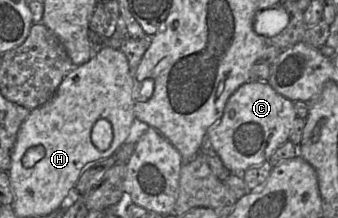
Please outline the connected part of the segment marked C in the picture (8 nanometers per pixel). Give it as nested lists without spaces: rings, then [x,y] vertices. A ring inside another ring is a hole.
[[[247,81],[228,98],[222,117],[206,134],[206,144],[232,174],[242,175],[246,170],[269,161],[271,155],[289,140],[296,117],[294,103],[277,93],[268,82]]]

